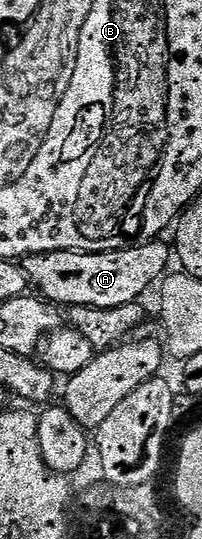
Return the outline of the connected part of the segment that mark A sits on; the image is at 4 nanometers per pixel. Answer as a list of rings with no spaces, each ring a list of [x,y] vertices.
[[[152,242],[118,248],[116,252],[46,252],[26,257],[22,266],[28,281],[39,287],[38,295],[52,304],[116,308],[136,303],[139,295],[168,271],[170,260],[173,260],[172,249],[163,242]]]

